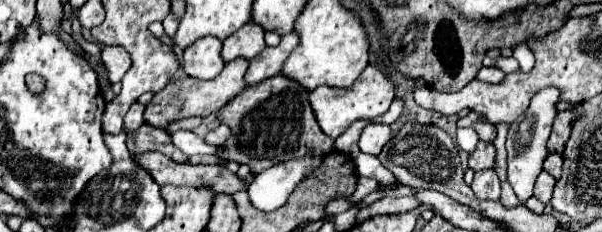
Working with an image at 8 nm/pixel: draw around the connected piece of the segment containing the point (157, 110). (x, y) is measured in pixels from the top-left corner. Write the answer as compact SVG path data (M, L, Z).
M231 61L223 67L223 71L211 79L211 81L197 81L191 77L183 77L183 79L171 79L165 89L161 89L159 93L153 95L153 99L145 105L143 111L143 119L147 125L157 127L157 129L167 129L169 123L179 121L179 119L187 119L187 117L207 117L211 113L217 113L227 101L231 101L237 93L241 93L245 89L243 83L243 75L247 69L247 61Z

